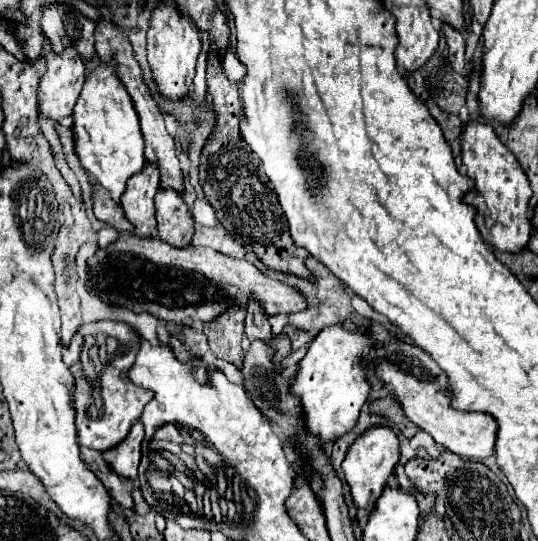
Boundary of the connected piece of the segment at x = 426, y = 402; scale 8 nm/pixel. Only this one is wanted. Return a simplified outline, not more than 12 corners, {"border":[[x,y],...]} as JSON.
{"border":[[391,336],[377,376],[449,452],[495,454],[497,422],[451,406],[447,374]]}

